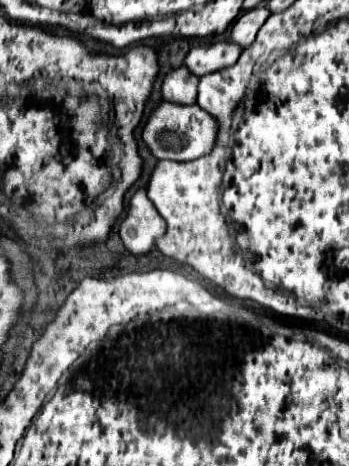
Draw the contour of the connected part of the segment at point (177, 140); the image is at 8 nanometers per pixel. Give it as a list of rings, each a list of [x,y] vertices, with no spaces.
[[[162,102],[150,116],[142,138],[150,152],[160,160],[176,160],[176,162],[190,162],[200,156],[212,152],[216,138],[218,138],[218,120],[202,110],[198,104],[182,106],[172,102]]]

